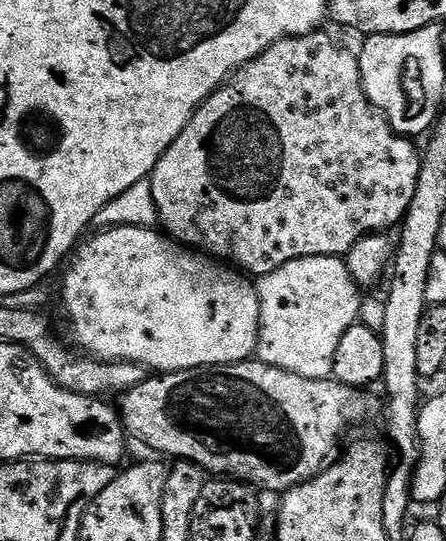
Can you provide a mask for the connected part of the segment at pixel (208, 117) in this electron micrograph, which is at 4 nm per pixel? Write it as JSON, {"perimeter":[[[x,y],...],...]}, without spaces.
{"perimeter":[[[318,29],[309,35],[293,35],[290,39],[280,39],[278,43],[268,47],[264,53],[259,57],[255,57],[250,63],[244,63],[244,65],[238,67],[212,95],[208,95],[201,102],[200,109],[191,117],[191,121],[185,126],[183,133],[179,133],[179,137],[175,137],[175,141],[169,146],[167,153],[163,153],[163,157],[155,165],[151,176],[153,192],[155,193],[155,205],[157,206],[157,217],[164,234],[168,235],[169,238],[175,239],[178,243],[190,249],[196,249],[218,261],[224,261],[226,264],[232,265],[234,268],[240,269],[250,276],[260,277],[271,273],[275,269],[279,269],[279,265],[287,265],[287,261],[295,261],[299,257],[348,256],[349,250],[364,236],[388,232],[388,227],[396,228],[401,220],[405,218],[407,209],[411,205],[411,197],[415,197],[415,189],[419,185],[422,152],[419,150],[419,147],[413,144],[416,142],[412,138],[394,133],[393,126],[386,121],[385,116],[374,111],[373,107],[369,104],[369,98],[365,95],[363,81],[361,80],[360,58],[354,52],[352,55],[347,48],[340,47],[331,36],[324,35],[323,32],[324,30]]]}

